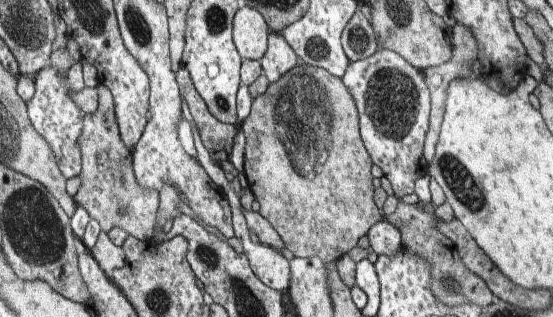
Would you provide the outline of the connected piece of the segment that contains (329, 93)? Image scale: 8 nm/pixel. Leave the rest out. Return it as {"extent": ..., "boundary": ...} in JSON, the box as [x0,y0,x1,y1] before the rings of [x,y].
{"extent":[239,64,389,263],"boundary":[[[299,64],[293,70],[283,74],[277,81],[269,84],[267,91],[258,95],[252,101],[252,108],[249,115],[239,125],[246,137],[244,153],[244,173],[248,181],[248,187],[252,190],[253,195],[260,205],[260,214],[272,223],[272,226],[280,232],[281,239],[285,242],[285,247],[297,258],[309,258],[310,256],[319,256],[324,263],[335,261],[349,249],[353,249],[359,241],[359,237],[368,235],[367,231],[371,230],[378,222],[389,222],[387,216],[381,217],[377,205],[373,203],[373,175],[371,175],[372,156],[367,155],[365,145],[361,135],[359,135],[359,123],[357,123],[357,109],[355,101],[349,93],[344,80],[333,77],[326,69],[310,66],[309,64]]]}

